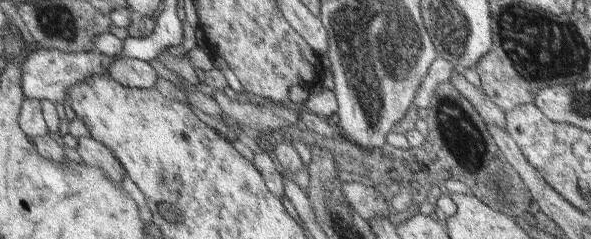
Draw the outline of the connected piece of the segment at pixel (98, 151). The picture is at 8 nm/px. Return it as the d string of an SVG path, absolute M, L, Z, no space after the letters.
M80 137L76 149L84 162L100 166L114 181L120 182L128 174L112 150L93 137Z

